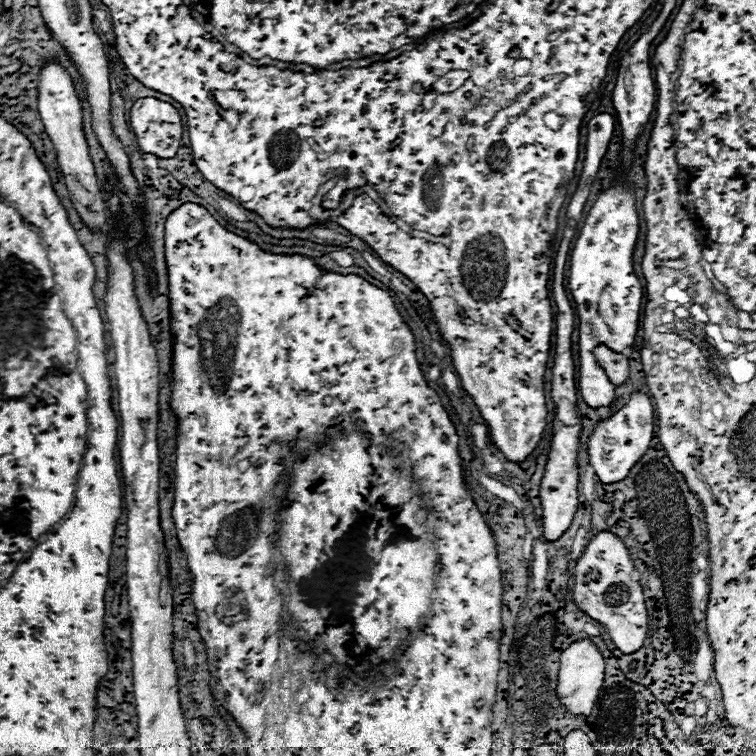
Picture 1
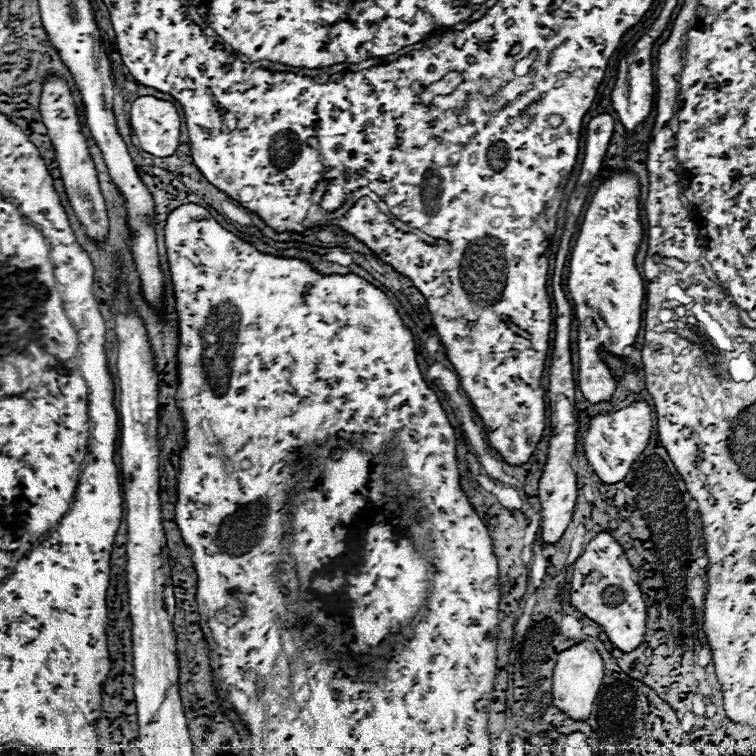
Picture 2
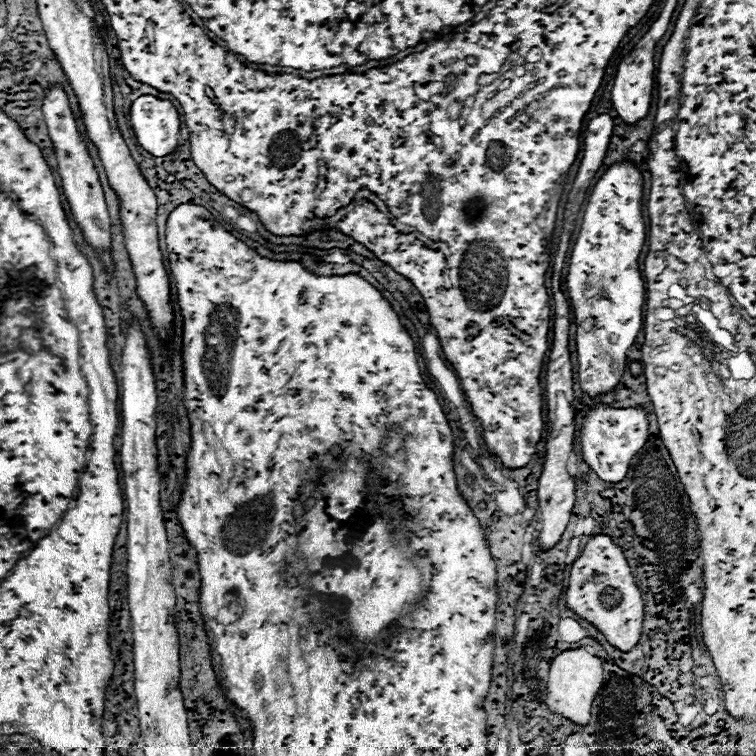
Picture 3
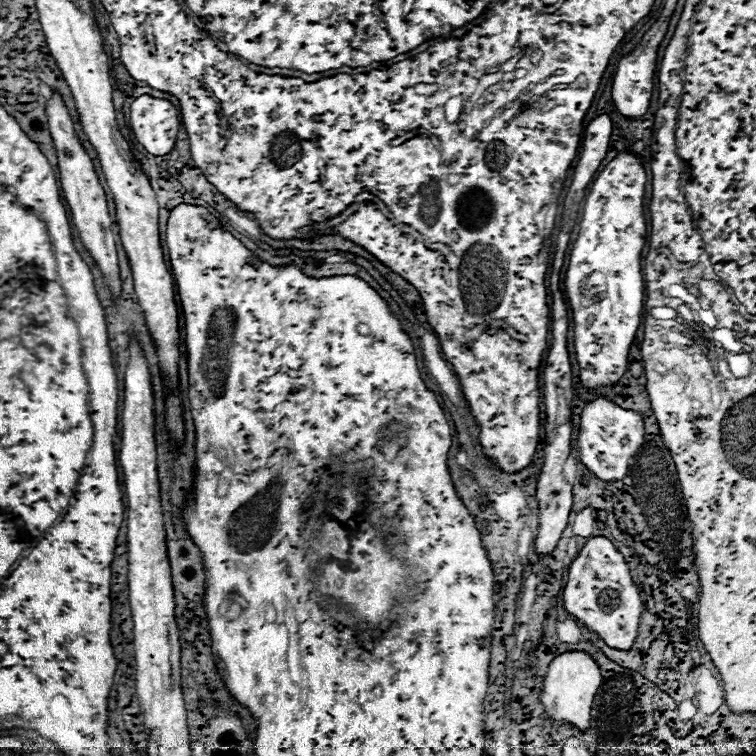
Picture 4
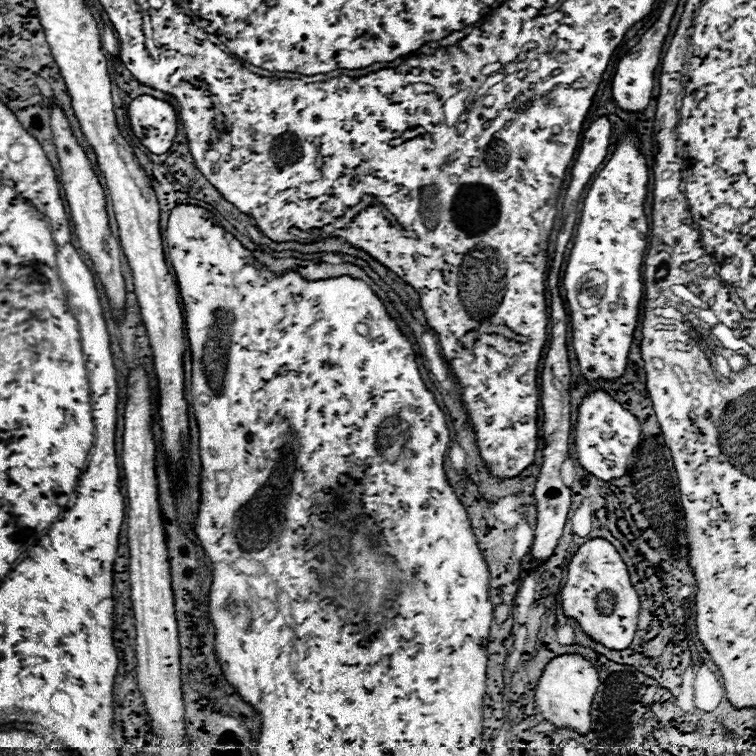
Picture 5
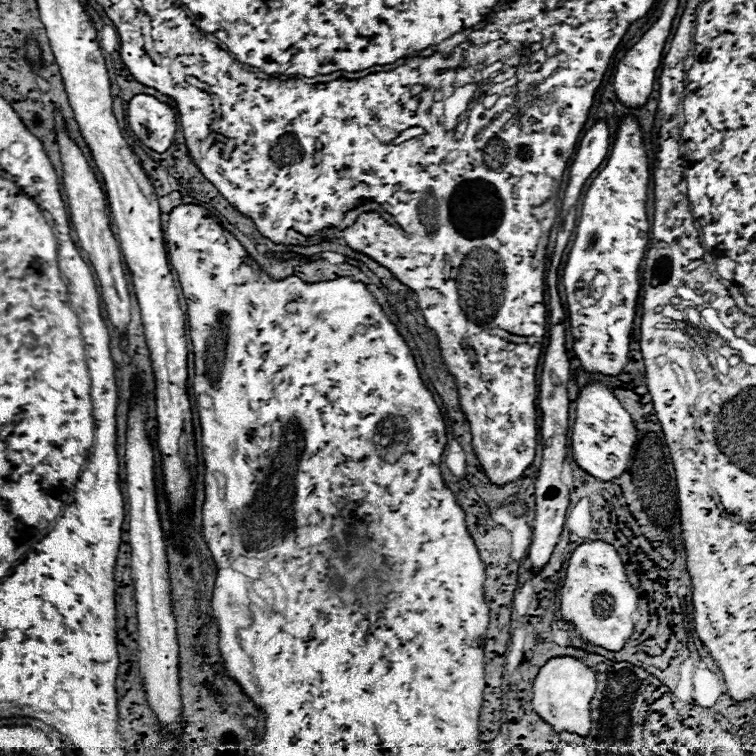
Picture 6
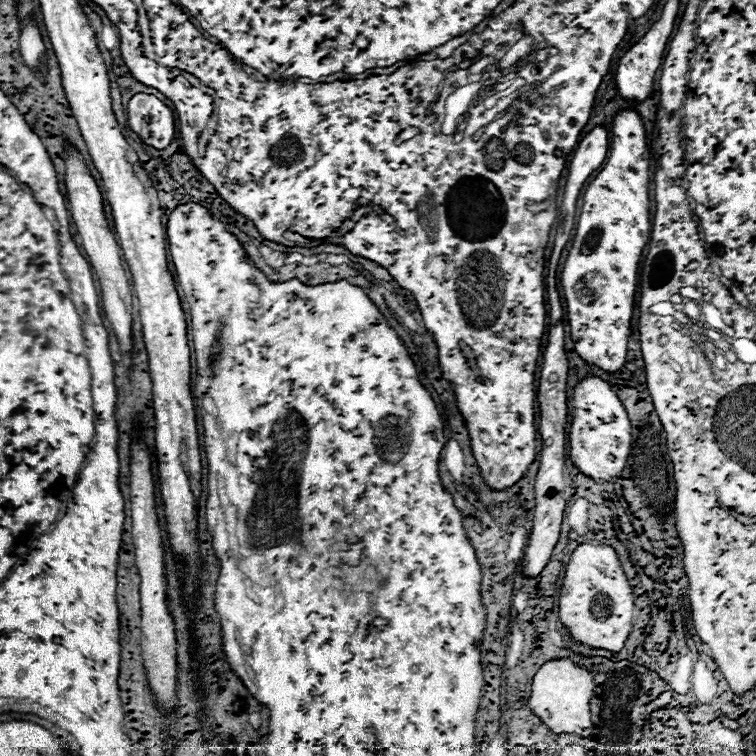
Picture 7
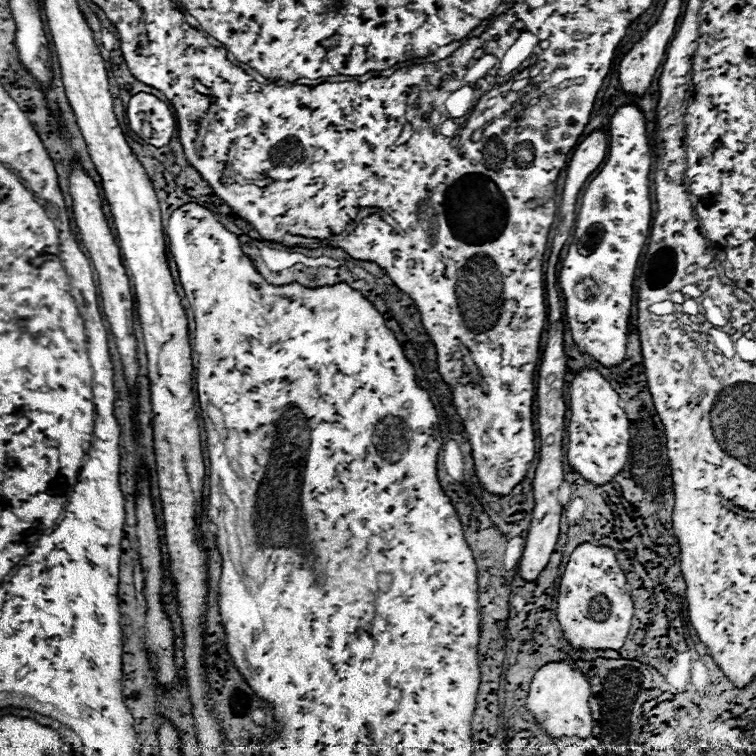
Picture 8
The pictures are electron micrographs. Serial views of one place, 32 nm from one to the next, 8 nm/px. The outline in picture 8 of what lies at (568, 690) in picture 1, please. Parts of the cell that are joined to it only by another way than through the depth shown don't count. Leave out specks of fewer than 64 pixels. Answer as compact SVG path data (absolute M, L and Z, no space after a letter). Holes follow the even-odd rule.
M550 662L534 674L526 696L526 708L550 738L590 738L592 716L588 708L588 698L590 684L582 672L572 670L572 666L566 662Z

